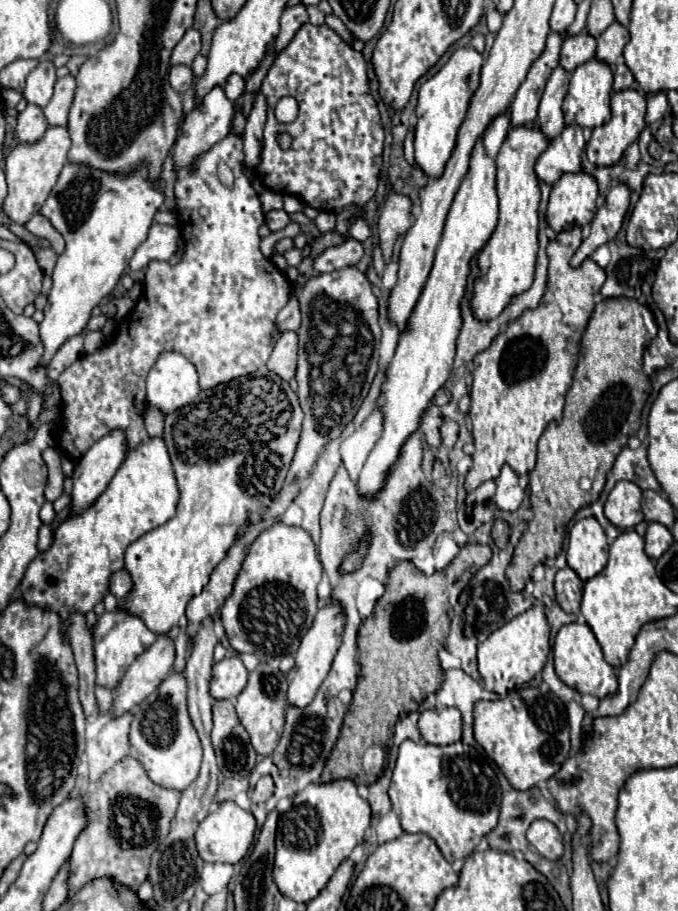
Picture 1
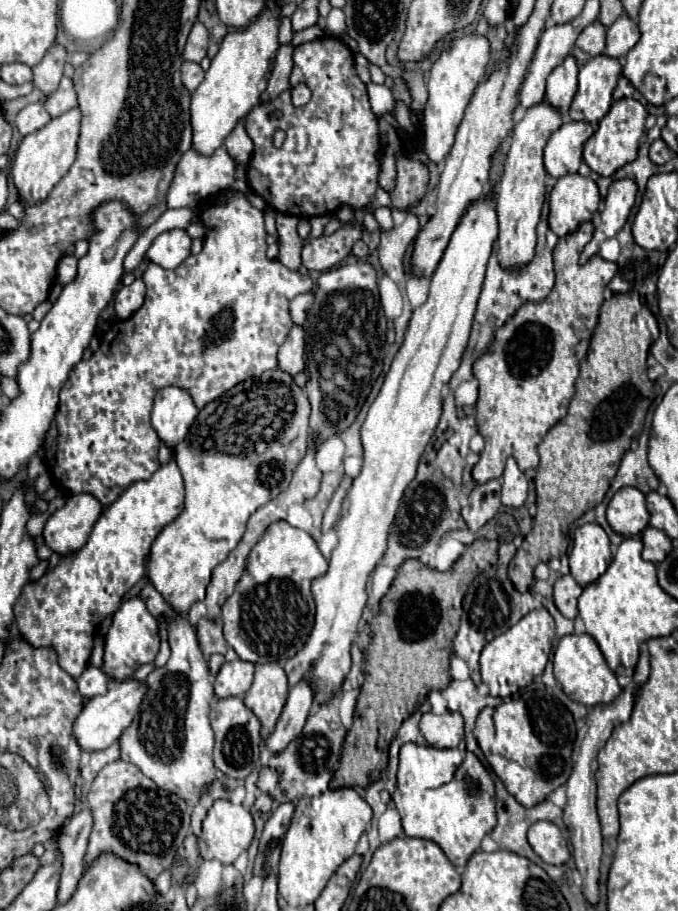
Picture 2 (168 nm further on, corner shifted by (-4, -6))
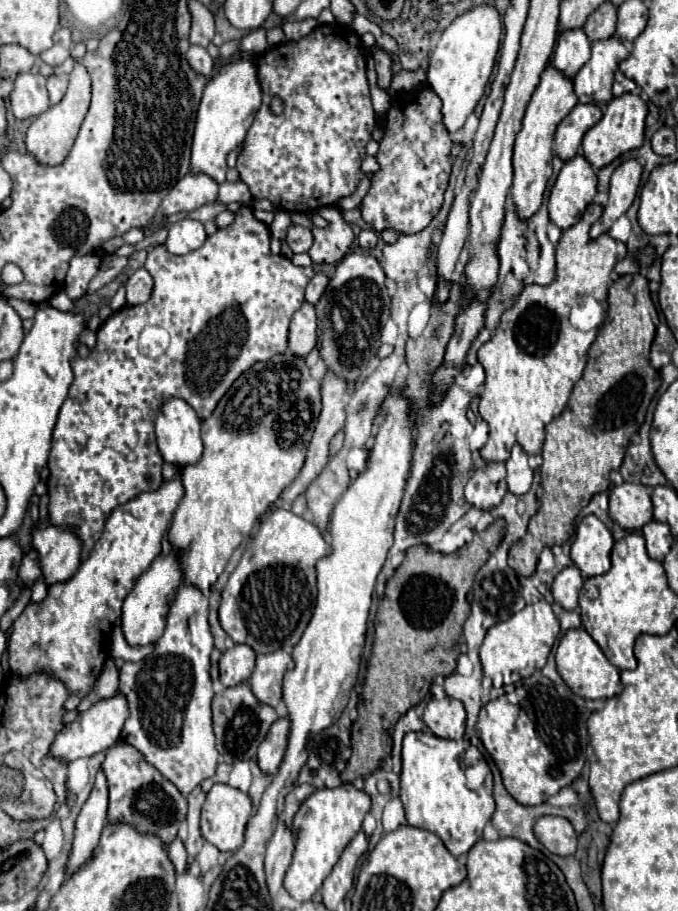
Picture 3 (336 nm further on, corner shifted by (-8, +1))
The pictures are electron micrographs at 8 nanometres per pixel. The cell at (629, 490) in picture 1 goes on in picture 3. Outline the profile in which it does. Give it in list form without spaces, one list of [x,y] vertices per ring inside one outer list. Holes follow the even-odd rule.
[[[621,483],[609,493],[609,515],[625,531],[639,531],[653,519],[651,497],[645,485]]]

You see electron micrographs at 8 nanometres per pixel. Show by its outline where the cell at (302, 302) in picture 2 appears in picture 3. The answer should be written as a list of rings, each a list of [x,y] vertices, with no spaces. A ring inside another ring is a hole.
[[[317,273],[311,281],[309,281],[309,285],[307,285],[307,291],[305,291],[305,299],[309,301],[309,303],[317,303],[319,301],[319,297],[323,295],[323,291],[325,291],[325,287],[329,285],[329,277],[325,275],[325,273]]]

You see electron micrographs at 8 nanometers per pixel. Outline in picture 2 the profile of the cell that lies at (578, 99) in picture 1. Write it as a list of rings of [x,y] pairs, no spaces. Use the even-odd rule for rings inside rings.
[[[595,56],[579,68],[579,90],[571,102],[569,118],[591,124],[601,122],[609,112],[613,90],[617,86],[621,66],[615,58]]]

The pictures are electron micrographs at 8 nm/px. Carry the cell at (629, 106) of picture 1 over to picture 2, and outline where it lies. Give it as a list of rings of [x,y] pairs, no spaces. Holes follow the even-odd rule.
[[[621,98],[611,104],[609,114],[599,122],[597,132],[587,140],[583,148],[583,160],[589,164],[593,172],[599,176],[611,176],[625,164],[633,162],[637,158],[637,148],[639,148],[639,138],[645,132],[645,118],[647,110],[641,102],[635,98]]]

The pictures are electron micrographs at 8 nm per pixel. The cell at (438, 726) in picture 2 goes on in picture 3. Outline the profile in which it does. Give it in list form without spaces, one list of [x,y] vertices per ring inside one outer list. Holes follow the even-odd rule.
[[[451,697],[431,699],[425,707],[423,721],[443,739],[461,739],[465,733],[465,707]]]

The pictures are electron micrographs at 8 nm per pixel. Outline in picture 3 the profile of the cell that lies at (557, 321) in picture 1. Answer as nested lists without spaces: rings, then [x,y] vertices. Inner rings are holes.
[[[591,203],[579,223],[563,231],[555,251],[557,273],[551,285],[525,285],[513,307],[501,315],[501,323],[491,339],[477,353],[487,375],[479,403],[479,415],[489,425],[489,441],[481,449],[487,461],[505,463],[515,443],[529,455],[541,453],[545,425],[555,415],[561,415],[573,385],[583,375],[587,349],[597,331],[573,329],[569,311],[581,295],[593,295],[599,303],[607,303],[609,275],[615,263],[627,253],[625,243],[613,239],[609,233],[603,233],[599,239],[589,237],[589,227],[601,213],[603,207]]]

